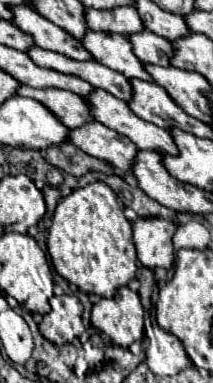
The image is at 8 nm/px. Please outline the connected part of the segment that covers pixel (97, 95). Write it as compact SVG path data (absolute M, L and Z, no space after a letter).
M94 88L92 94L86 96L86 102L96 122L102 122L118 134L130 138L140 150L160 150L168 154L178 154L172 136L164 128L138 118L124 100L114 98L106 90Z

